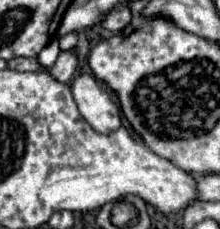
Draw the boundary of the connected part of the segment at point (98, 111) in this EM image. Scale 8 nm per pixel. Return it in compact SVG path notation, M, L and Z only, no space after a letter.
M76 76L72 82L72 94L80 114L98 134L110 134L120 128L118 104L94 76Z

